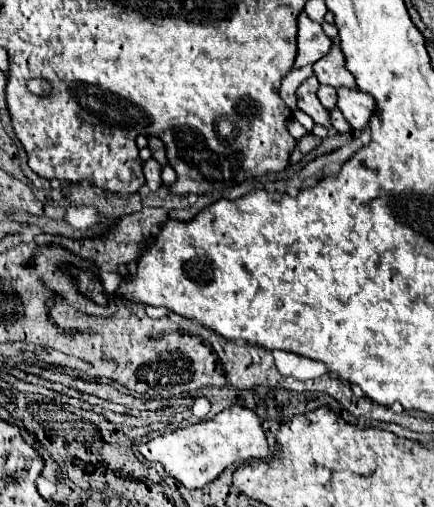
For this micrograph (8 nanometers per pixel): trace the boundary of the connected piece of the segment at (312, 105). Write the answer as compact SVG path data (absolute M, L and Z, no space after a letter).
M309 77L305 79L299 89L297 89L297 105L303 113L307 113L317 125L323 125L325 129L331 129L331 119L329 119L329 111L319 103L317 99L317 79Z

